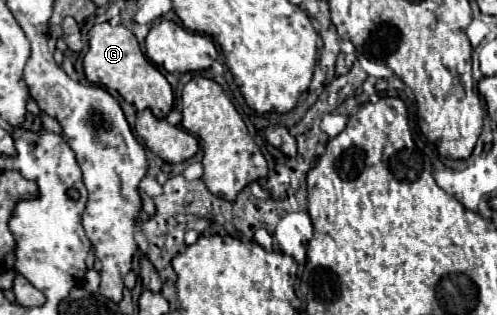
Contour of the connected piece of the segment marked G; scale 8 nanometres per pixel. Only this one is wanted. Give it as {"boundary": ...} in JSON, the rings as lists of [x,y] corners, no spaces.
{"boundary":[[[111,18],[105,23],[95,24],[89,30],[89,50],[83,58],[85,76],[93,84],[117,90],[125,102],[137,108],[137,112],[149,108],[157,118],[165,118],[173,108],[173,90],[167,78],[149,60],[145,60],[145,54],[134,33],[121,22],[122,19]]]}

